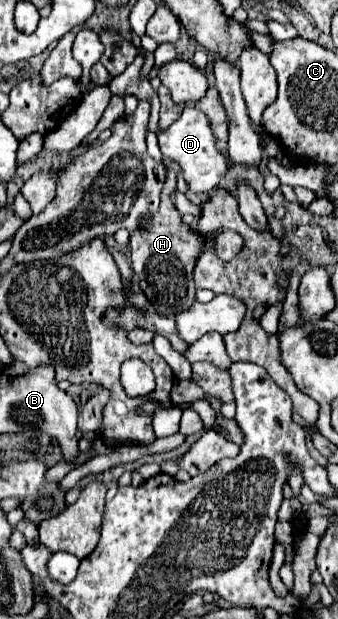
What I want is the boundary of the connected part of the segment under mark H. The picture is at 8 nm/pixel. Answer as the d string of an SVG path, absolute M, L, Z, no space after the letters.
M167 172L167 180L161 192L161 206L155 216L151 216L151 224L143 224L143 228L135 230L129 238L131 248L131 264L137 276L137 282L155 312L165 316L175 316L187 310L189 304L195 302L195 286L193 286L193 266L195 258L201 252L201 238L191 232L189 226L181 222L179 212L173 206L173 190L175 190L175 172Z

